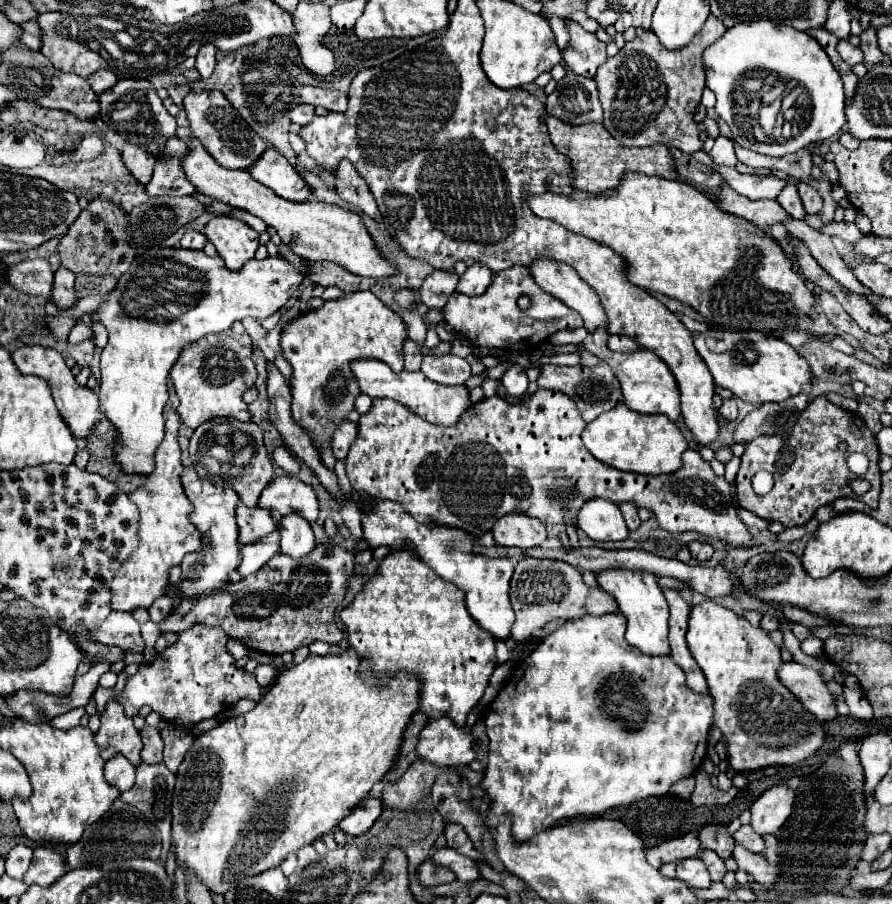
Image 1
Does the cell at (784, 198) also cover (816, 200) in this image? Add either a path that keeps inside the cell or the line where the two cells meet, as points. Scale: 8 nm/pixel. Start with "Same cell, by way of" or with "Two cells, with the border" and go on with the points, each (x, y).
Two cells, with the border (796, 185), (798, 193), (800, 194), (800, 199), (804, 204), (804, 209), (806, 210), (807, 214)

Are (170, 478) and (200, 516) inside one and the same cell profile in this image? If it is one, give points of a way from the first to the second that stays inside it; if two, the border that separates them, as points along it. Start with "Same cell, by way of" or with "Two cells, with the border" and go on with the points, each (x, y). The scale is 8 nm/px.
Two cells, with the border (186, 466), (182, 473), (182, 485), (186, 497), (188, 497), (193, 505), (193, 511), (190, 513), (189, 520), (202, 536)

